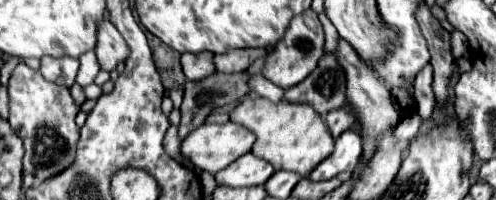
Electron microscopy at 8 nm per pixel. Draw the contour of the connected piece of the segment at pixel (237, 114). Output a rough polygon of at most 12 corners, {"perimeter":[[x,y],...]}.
{"perimeter":[[245,98],[231,122],[275,170],[307,176],[333,152],[311,104]]}

